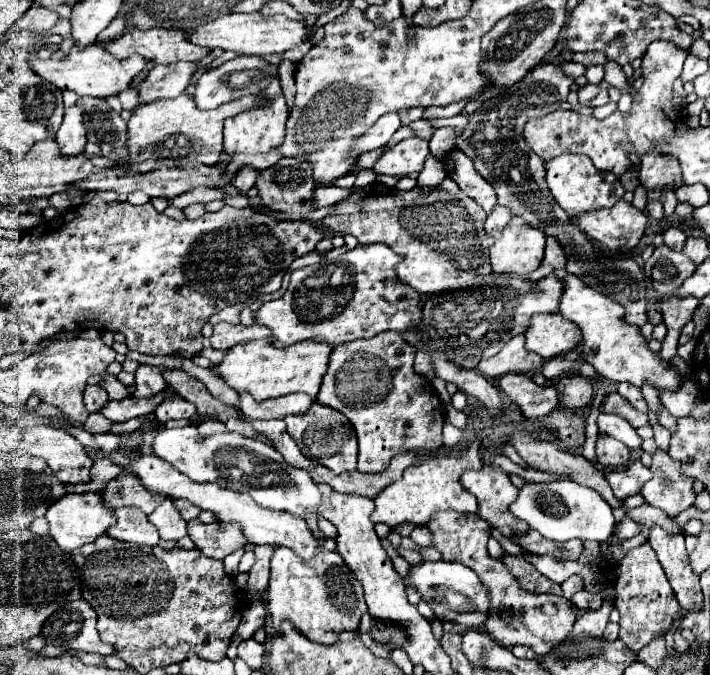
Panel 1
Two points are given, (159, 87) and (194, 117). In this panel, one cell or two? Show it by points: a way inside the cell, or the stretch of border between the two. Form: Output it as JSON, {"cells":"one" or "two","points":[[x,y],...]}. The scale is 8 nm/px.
{"cells":"two","points":[[139,105],[148,105],[149,103],[160,101],[161,99],[177,98],[178,96],[180,96],[180,94],[185,93]]}

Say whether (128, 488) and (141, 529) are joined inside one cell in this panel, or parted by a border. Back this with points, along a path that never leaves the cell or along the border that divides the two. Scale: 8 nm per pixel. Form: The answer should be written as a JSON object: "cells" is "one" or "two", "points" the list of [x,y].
{"cells":"two","points":[[114,511],[116,511],[118,508],[123,507],[136,507],[137,509],[142,509],[142,512],[144,512],[144,514],[147,515]]}

